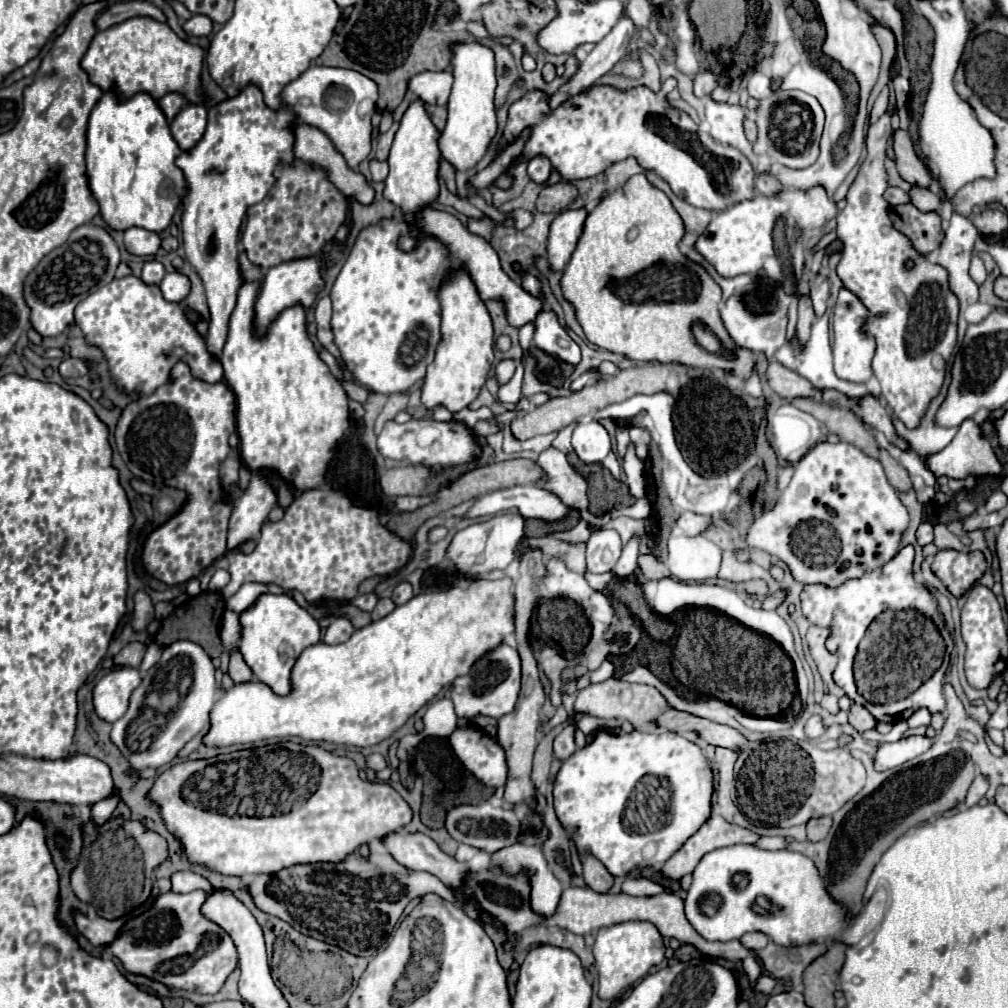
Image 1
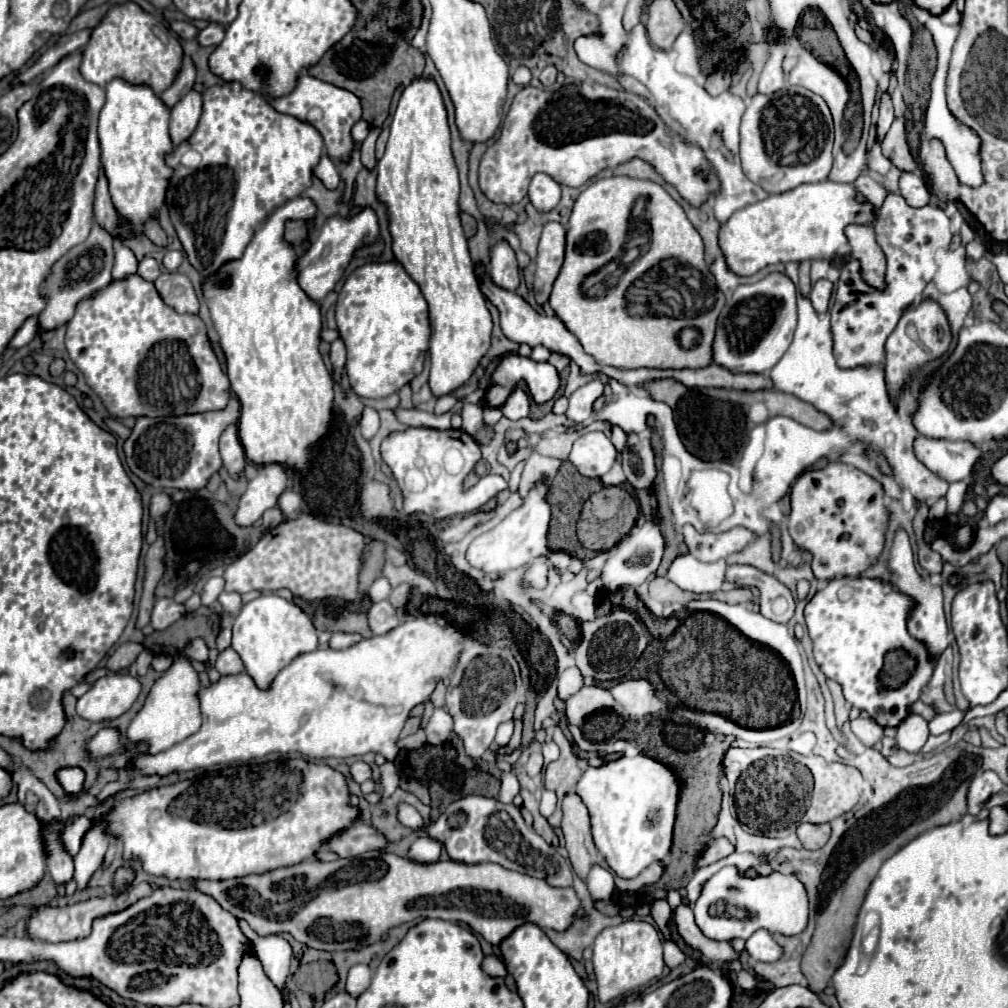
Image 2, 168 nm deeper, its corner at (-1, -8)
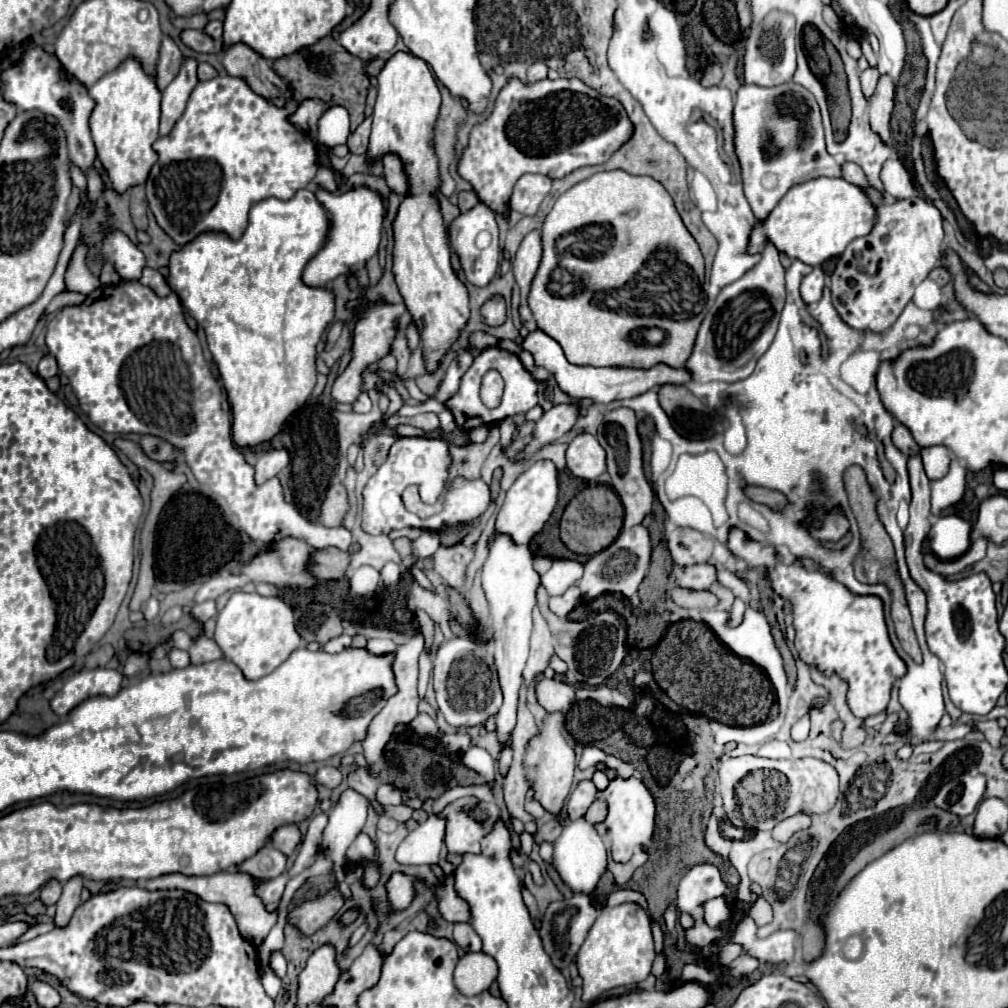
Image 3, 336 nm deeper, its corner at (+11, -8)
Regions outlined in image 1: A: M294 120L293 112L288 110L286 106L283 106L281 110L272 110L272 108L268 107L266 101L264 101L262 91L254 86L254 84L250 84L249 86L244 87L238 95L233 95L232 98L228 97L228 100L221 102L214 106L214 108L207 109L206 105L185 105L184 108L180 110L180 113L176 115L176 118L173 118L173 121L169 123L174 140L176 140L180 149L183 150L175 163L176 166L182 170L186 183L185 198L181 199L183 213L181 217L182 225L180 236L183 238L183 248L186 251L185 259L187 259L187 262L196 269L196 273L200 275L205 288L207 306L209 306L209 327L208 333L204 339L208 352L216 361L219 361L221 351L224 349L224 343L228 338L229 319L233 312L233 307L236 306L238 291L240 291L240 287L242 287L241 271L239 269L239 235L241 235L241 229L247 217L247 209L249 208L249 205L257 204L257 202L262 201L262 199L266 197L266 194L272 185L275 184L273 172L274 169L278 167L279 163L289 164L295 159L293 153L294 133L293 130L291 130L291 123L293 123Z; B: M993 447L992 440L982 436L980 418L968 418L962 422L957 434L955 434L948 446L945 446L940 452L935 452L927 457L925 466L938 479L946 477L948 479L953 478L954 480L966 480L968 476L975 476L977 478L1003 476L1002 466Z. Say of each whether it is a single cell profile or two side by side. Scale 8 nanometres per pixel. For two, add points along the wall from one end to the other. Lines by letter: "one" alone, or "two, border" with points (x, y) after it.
A: two, border (208, 109), (202, 137), (189, 149), (183, 151)
B: one

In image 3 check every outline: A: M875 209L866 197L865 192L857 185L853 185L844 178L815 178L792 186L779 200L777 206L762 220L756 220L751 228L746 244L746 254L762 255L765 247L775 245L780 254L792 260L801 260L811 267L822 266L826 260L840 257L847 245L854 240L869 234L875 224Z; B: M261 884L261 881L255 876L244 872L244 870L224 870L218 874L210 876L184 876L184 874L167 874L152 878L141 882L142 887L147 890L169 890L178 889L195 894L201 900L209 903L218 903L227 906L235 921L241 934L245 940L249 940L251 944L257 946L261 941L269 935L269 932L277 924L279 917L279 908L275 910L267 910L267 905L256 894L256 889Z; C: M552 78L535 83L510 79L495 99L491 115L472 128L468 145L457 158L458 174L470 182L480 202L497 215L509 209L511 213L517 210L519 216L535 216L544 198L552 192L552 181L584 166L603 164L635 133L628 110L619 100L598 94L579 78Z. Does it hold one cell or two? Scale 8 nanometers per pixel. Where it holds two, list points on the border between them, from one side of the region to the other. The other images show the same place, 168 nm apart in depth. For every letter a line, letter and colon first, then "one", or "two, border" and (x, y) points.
A: one
B: one
C: two, border (551, 181), (542, 173), (523, 173), (513, 186), (509, 196), (509, 208)

